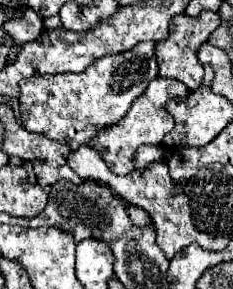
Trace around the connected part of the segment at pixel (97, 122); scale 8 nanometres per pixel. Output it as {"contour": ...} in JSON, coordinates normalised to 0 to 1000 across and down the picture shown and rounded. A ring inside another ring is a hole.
{"contour":[[[597,145],[571,173],[408,208],[348,256],[193,256],[99,273],[82,284],[82,377],[103,443],[322,519],[348,498],[382,498],[433,443],[528,408],[562,353],[674,270],[674,249],[665,152]]]}

